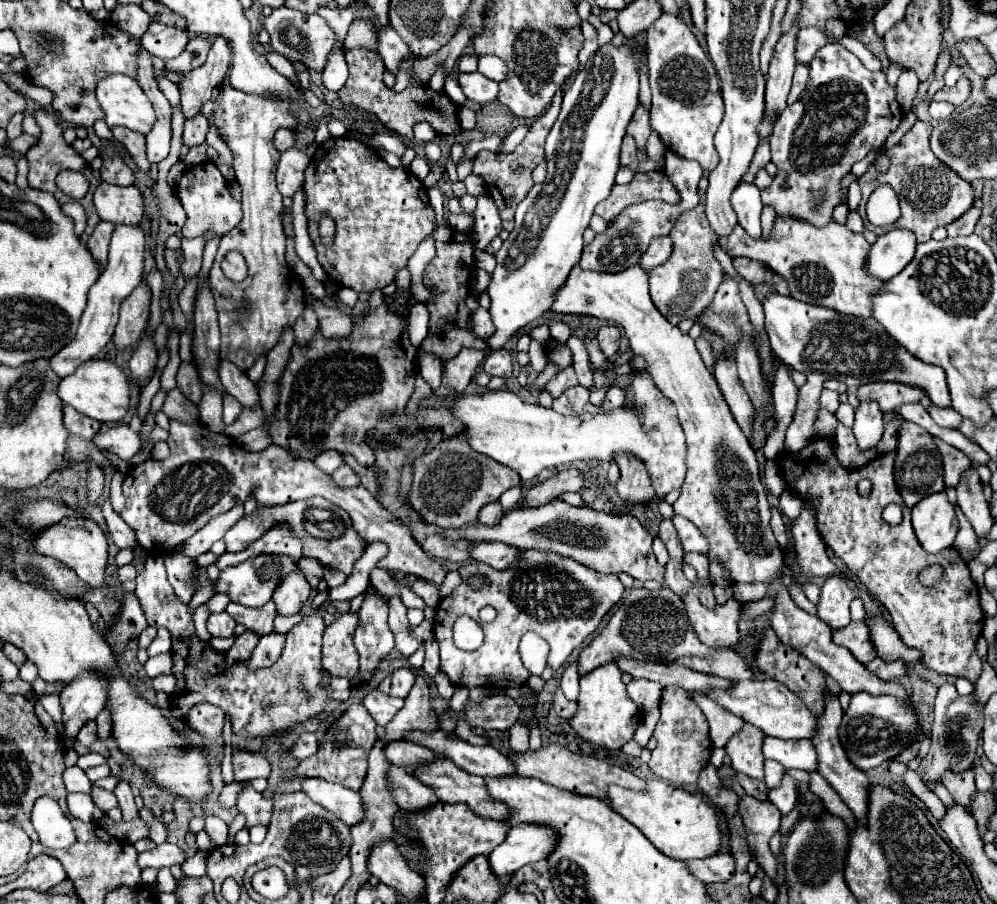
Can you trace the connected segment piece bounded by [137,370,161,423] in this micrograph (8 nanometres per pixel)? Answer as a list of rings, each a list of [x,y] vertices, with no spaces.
[[[157,370],[150,379],[149,383],[145,386],[145,388],[141,392],[140,403],[137,408],[138,409],[137,411],[142,423],[144,422],[145,416],[149,411],[152,398],[160,389],[160,377],[161,377],[161,371]]]

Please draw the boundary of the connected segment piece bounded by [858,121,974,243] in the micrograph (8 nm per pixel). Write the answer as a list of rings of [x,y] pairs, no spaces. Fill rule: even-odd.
[[[916,121],[916,125],[902,137],[902,141],[896,147],[884,151],[892,163],[890,171],[878,173],[874,169],[874,165],[870,165],[868,173],[858,179],[858,185],[862,189],[862,203],[860,203],[858,213],[860,213],[866,229],[870,229],[872,233],[882,235],[882,233],[888,233],[890,229],[908,229],[908,231],[916,233],[918,243],[924,243],[924,241],[930,241],[930,235],[936,227],[950,225],[952,221],[962,217],[962,213],[966,213],[972,207],[972,201],[974,201],[972,185],[968,181],[962,181],[962,177],[958,177],[948,165],[944,165],[942,161],[938,161],[934,157],[934,153],[930,149],[930,133],[932,133],[930,123]],[[880,185],[890,185],[896,191],[896,195],[900,199],[900,207],[902,207],[900,219],[890,227],[874,227],[872,223],[868,223],[866,211],[864,211],[870,193]]]

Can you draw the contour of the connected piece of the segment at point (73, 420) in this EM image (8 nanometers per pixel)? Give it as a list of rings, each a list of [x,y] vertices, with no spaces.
[[[70,405],[64,407],[64,425],[72,435],[78,435],[78,437],[84,437],[84,439],[92,439],[102,427],[100,421],[94,421],[90,417],[78,413]]]

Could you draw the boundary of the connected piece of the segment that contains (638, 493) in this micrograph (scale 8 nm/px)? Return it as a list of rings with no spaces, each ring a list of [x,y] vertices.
[[[618,453],[614,461],[620,467],[620,479],[616,483],[620,497],[628,503],[648,503],[654,497],[654,489],[650,485],[646,465],[642,465],[638,457],[630,457],[628,453]]]

